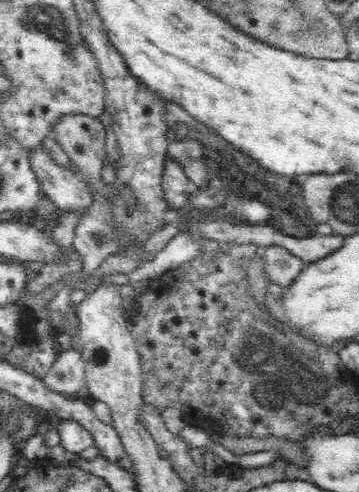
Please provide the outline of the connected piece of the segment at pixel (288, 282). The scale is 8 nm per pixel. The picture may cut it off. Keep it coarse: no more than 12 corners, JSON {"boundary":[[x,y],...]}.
{"boundary":[[266,247],[266,271],[284,291],[308,265],[284,247]]}

